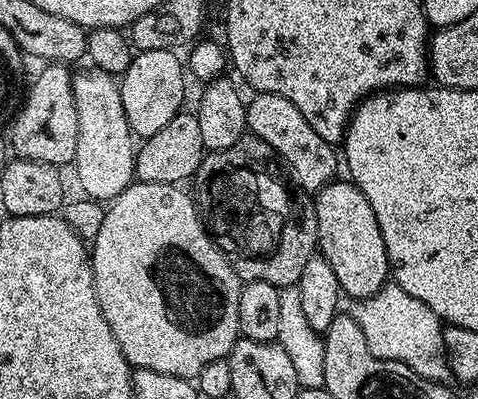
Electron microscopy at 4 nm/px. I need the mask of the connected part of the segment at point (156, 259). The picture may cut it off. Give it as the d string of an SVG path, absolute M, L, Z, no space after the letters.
M133 181L120 196L106 206L104 225L100 232L96 232L92 243L90 263L94 269L94 287L96 300L100 304L100 312L104 312L104 320L108 320L108 328L112 328L112 336L116 336L116 344L120 344L120 352L134 368L152 368L152 372L168 372L168 376L180 376L191 380L197 379L202 369L212 364L212 360L220 360L229 355L230 349L238 341L238 291L240 279L238 273L230 267L230 262L210 236L206 223L196 205L195 199L185 194L181 185L148 184L147 182Z

